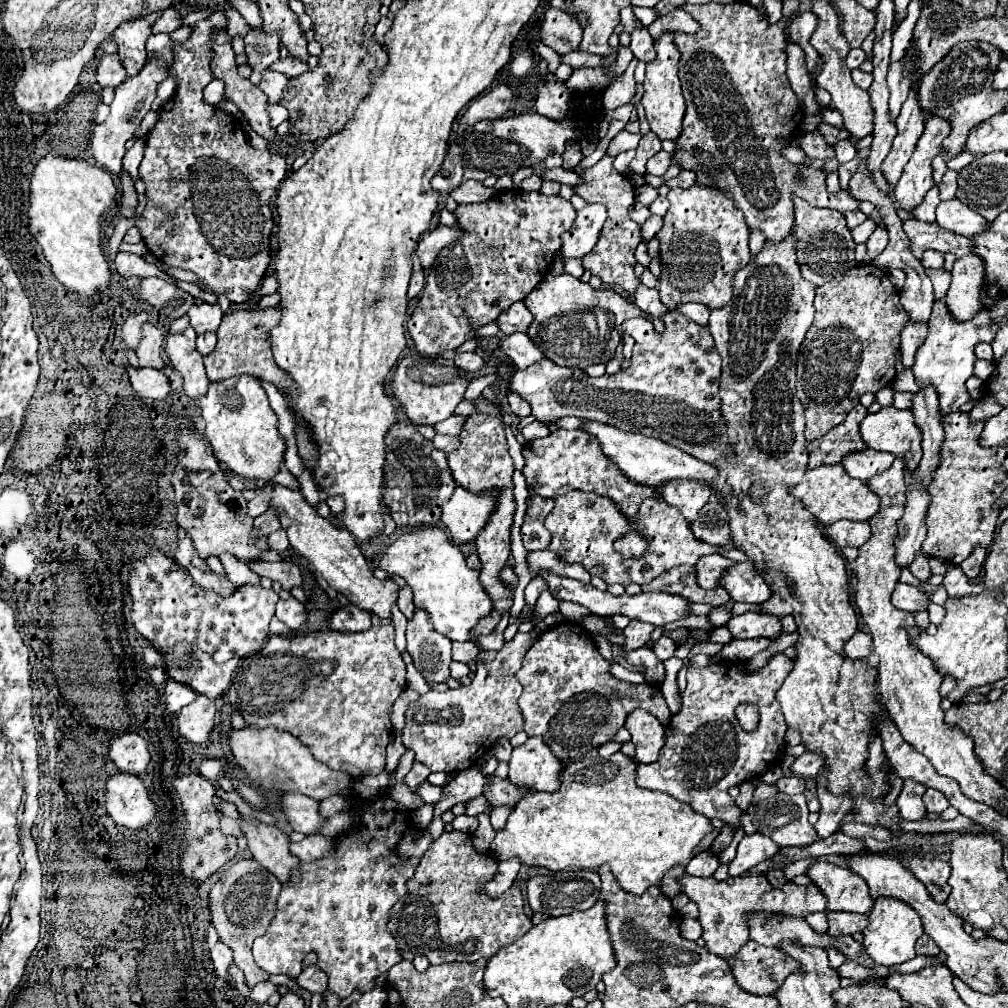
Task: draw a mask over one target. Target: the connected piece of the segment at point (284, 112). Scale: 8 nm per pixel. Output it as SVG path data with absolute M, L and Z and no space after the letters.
M269 104L267 111L269 112L269 116L271 118L271 126L273 126L273 128L277 128L282 122L289 120L288 110L282 105Z

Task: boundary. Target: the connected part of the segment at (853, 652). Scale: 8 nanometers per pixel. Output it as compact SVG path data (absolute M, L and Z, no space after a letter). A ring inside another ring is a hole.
M857 630L855 636L845 644L845 656L851 658L851 660L863 660L863 658L869 658L873 652L871 648L871 638L869 634Z

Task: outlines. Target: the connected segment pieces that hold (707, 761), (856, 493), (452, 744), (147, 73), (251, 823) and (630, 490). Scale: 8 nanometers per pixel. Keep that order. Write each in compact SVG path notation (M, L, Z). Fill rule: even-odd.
M783 652L773 654L765 668L753 672L743 664L733 662L689 668L687 688L681 696L683 706L665 730L665 746L661 756L653 764L637 764L637 784L647 790L671 794L707 818L721 818L737 830L741 826L741 808L727 790L731 786L741 786L759 772L767 772L781 762L787 724L781 716L781 706L777 704L775 692L781 688L791 670L793 658ZM747 702L761 710L761 720L753 732L745 732L741 724L737 724L735 716L737 706Z
M841 464L833 466L819 466L815 470L807 470L801 482L791 490L791 494L807 506L807 510L817 518L819 524L829 526L841 518L847 520L871 520L879 512L879 500L875 492L869 492L869 486L861 480L853 480L851 476L845 476L845 468Z
M517 632L499 652L483 650L479 654L477 674L469 686L447 692L431 690L409 706L403 744L415 752L417 762L425 764L431 772L461 772L479 764L497 738L511 738L523 730L523 716L517 706L521 684L515 678L515 670L521 668L523 656L535 640L537 632Z
M151 34L147 40L147 56L157 56L157 60L147 60L145 66L141 68L141 72L133 78L127 78L123 84L117 86L115 90L115 100L111 102L111 114L105 122L97 124L93 130L93 138L91 138L91 150L93 156L97 160L97 164L101 164L103 168L107 168L111 174L121 172L121 160L125 156L125 142L133 136L133 132L139 128L143 116L151 110L151 104L157 96L157 86L169 78L169 72L165 72L165 60L169 60L169 64L173 64L173 40L169 38L169 34Z
M249 818L243 820L241 830L247 836L247 846L253 858L271 874L275 874L281 884L289 884L293 876L293 868L301 864L289 852L289 844L291 844L289 836L281 832L277 826L267 826L261 824L259 820L249 820Z
M561 428L557 432L551 432L547 438L525 444L523 456L527 460L523 474L527 478L529 488L537 484L537 494L545 498L555 498L571 490L591 490L591 492L599 492L601 496L611 498L617 504L617 508L625 514L625 518L633 520L645 498L661 496L661 488L641 486L641 484L631 482L617 468L617 464L609 460L609 456L605 458L605 454L601 452L601 444L597 444L595 436L587 436L585 430L563 430Z

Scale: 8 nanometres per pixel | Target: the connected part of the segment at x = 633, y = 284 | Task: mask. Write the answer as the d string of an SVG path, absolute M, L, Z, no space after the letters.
M603 156L595 166L591 166L589 170L581 170L579 166L575 166L575 172L583 176L583 182L575 186L575 194L579 194L581 198L585 198L585 202L599 202L607 206L607 222L601 230L599 242L593 248L593 252L583 256L583 268L589 268L591 274L599 276L603 282L615 282L621 288L625 288L629 294L635 292L635 288L639 286L639 278L633 274L633 266L635 266L635 248L641 242L641 228L639 224L635 224L629 218L629 208L635 204L635 190L633 186L627 182L625 174L619 174L613 168L613 156Z

